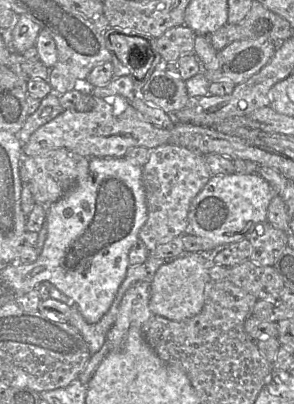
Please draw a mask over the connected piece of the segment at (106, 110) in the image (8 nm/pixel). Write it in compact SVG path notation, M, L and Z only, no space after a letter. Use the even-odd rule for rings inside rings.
M115 97L112 99L95 98L94 107L87 112L66 109L56 118L38 128L23 147L23 157L48 156L56 150L66 150L88 158L122 158L135 147L145 147L149 150L170 143L171 132L153 126L142 118L126 99Z

